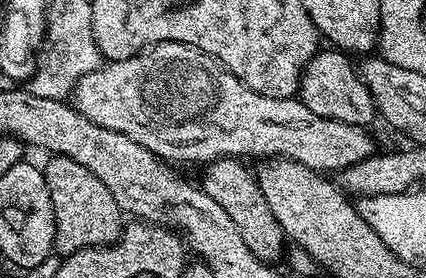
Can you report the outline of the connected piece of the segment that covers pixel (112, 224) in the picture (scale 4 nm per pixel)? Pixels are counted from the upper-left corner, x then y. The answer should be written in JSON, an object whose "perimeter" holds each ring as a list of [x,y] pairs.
{"perimeter":[[[56,155],[43,165],[47,191],[51,195],[51,207],[55,211],[55,239],[53,248],[58,254],[68,255],[93,245],[111,245],[121,235],[123,214],[115,195],[83,163],[75,163],[70,157]]]}

